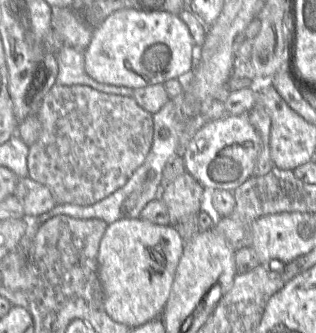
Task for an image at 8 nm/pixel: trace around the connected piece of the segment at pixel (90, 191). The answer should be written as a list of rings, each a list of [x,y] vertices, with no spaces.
[[[54,84],[44,97],[42,105],[37,113],[42,129],[38,139],[29,147],[27,158],[28,177],[45,185],[50,190],[56,205],[75,204],[89,206],[95,204],[123,187],[134,171],[144,163],[153,142],[154,125],[152,115],[153,114],[140,107],[133,97],[102,93],[86,85],[65,86]]]

